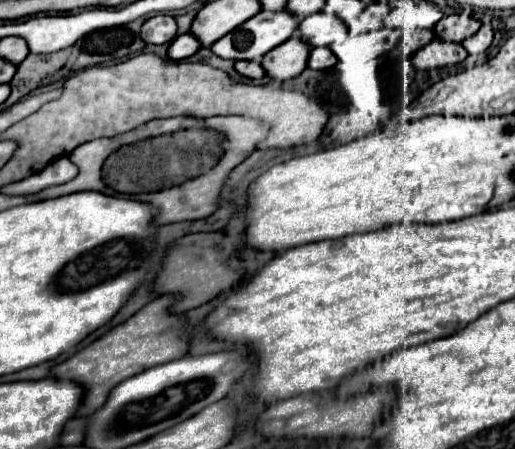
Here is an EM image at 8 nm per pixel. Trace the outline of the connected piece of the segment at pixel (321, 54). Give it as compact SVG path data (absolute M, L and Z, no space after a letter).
M312 49L310 57L308 57L308 67L316 69L316 71L324 71L336 65L336 57L330 49Z

